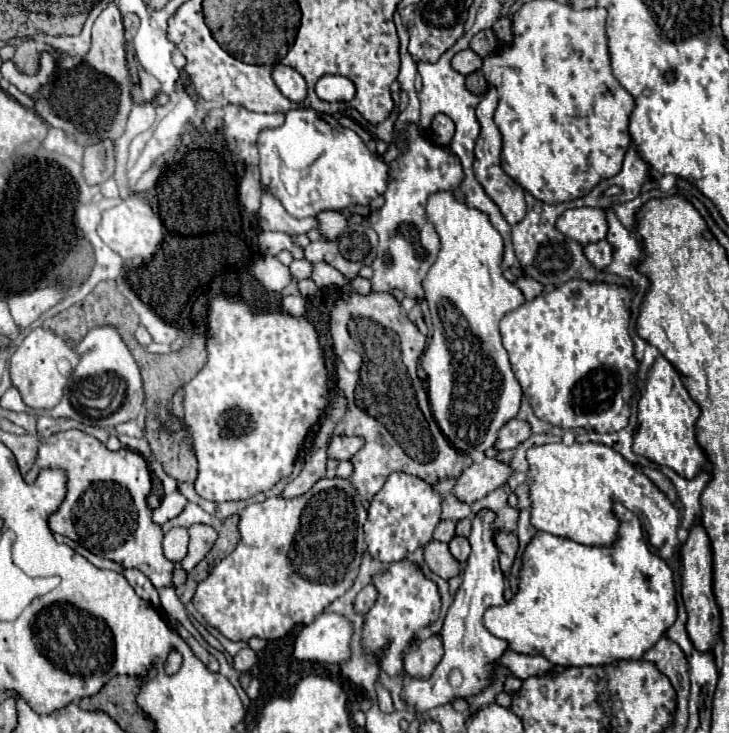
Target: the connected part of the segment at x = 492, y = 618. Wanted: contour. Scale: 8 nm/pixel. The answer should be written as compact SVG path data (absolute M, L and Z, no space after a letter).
M614 502L612 512L618 518L620 526L618 526L618 538L610 546L584 546L584 544L578 544L570 538L560 538L560 536L552 536L546 532L536 532L522 554L522 568L518 574L518 592L504 606L494 606L494 608L488 608L484 612L484 626L488 628L488 632L500 640L506 640L514 652L528 654L528 656L544 656L546 660L550 660L556 666L596 666L594 662L600 660L598 646L594 644L594 638L580 638L580 634L606 634L606 664L612 664L614 660L640 660L646 652L646 646L656 644L660 640L660 636L674 624L674 618L676 618L674 580L672 580L672 570L666 564L666 560L662 560L658 554L654 554L650 550L650 546L642 534L640 520L630 510L626 510L620 502Z

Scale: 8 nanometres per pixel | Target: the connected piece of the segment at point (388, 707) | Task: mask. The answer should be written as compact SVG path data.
M376 682L376 694L378 694L378 704L380 704L380 708L382 708L384 712L392 712L394 706L392 706L390 692L388 692L380 682Z

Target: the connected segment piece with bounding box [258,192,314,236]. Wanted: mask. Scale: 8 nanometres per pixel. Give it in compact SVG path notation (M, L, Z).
M264 192L262 194L262 206L258 210L258 224L262 230L276 230L276 232L284 232L288 236L298 236L298 234L306 234L310 228L314 228L314 218L294 218L290 214L286 214L284 206L270 194Z

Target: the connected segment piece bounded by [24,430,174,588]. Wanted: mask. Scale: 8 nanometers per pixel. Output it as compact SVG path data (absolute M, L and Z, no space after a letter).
M68 430L40 440L36 462L24 476L25 482L34 483L44 468L62 468L70 476L68 496L50 518L50 530L68 536L96 556L140 570L156 588L172 586L174 564L162 554L164 532L152 522L152 510L146 502L152 488L150 470L138 452L128 448L110 452L100 440L80 430Z

